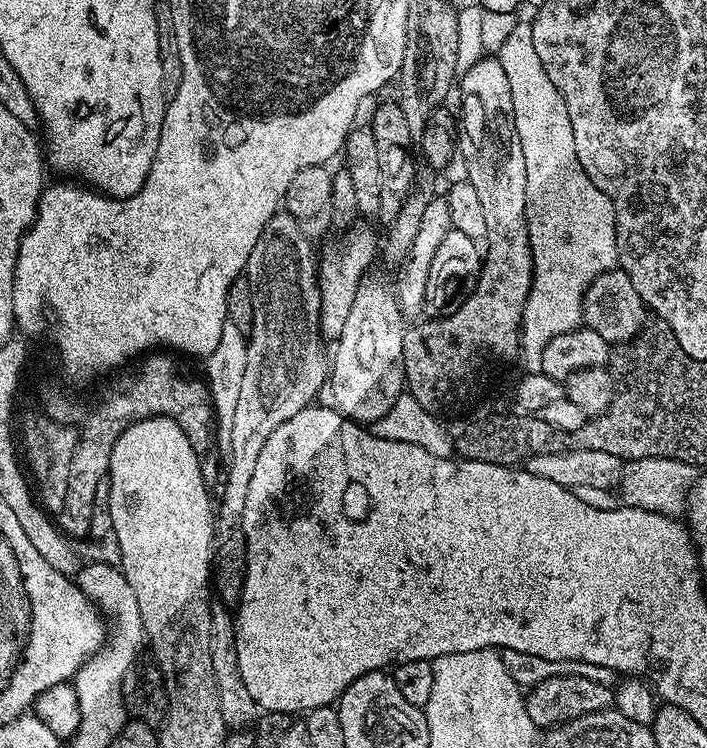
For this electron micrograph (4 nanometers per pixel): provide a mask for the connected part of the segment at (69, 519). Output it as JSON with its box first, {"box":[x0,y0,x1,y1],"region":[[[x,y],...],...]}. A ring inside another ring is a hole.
{"box":[57,352,214,540],"region":[[[166,352],[149,353],[138,370],[106,385],[97,396],[92,412],[81,423],[77,445],[69,463],[68,489],[63,503],[63,513],[57,525],[71,539],[78,540],[91,533],[93,510],[97,505],[98,486],[108,475],[110,454],[118,438],[129,425],[150,417],[170,417],[186,434],[187,441],[202,456],[211,449],[210,434],[214,429],[212,396],[205,381],[182,376],[175,360]]]}

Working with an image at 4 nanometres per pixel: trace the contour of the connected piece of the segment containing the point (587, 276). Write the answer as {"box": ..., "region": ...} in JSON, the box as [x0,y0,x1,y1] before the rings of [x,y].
{"box":[498,22,620,369],"region":[[[517,22],[510,36],[502,42],[502,46],[498,50],[498,59],[502,70],[506,70],[506,78],[510,78],[510,98],[514,100],[514,126],[518,130],[518,138],[522,142],[522,158],[526,160],[526,222],[528,223],[528,233],[530,234],[530,246],[532,247],[532,289],[526,298],[526,306],[524,307],[524,322],[520,334],[520,346],[522,349],[522,360],[525,360],[529,365],[529,369],[539,369],[542,362],[542,354],[552,337],[562,334],[563,332],[574,332],[581,327],[584,319],[584,292],[588,289],[589,284],[596,279],[602,272],[615,269],[617,267],[620,251],[616,248],[616,215],[614,214],[614,206],[610,202],[610,198],[602,190],[598,190],[598,186],[594,186],[594,182],[582,170],[582,166],[576,157],[574,150],[574,134],[570,126],[570,118],[566,110],[566,102],[562,98],[562,94],[554,86],[554,82],[550,80],[550,74],[546,74],[546,70],[542,66],[541,59],[534,51],[534,42],[532,41],[532,26],[528,22]]]}

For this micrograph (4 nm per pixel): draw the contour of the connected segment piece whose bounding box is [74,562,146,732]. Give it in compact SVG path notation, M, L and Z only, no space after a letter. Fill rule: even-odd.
M106 562L85 563L75 581L88 600L108 619L109 628L104 643L74 677L80 718L76 732L100 732L100 704L108 704L110 700L124 700L124 680L129 669L137 663L137 654L146 640L144 623L139 613L138 598L119 567L109 566Z

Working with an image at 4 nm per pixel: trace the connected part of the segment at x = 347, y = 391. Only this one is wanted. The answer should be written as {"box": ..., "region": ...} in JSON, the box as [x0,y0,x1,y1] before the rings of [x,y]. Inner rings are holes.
{"box":[330,274,406,426],"region":[[[375,274],[364,276],[358,286],[358,294],[354,296],[354,306],[350,306],[350,315],[346,317],[346,326],[342,326],[340,339],[335,341],[336,357],[330,360],[331,403],[336,411],[361,426],[375,425],[376,421],[390,414],[394,402],[398,402],[398,398],[406,392],[402,358],[405,331],[406,317],[400,311],[400,304],[393,291],[390,288],[388,290]]]}

